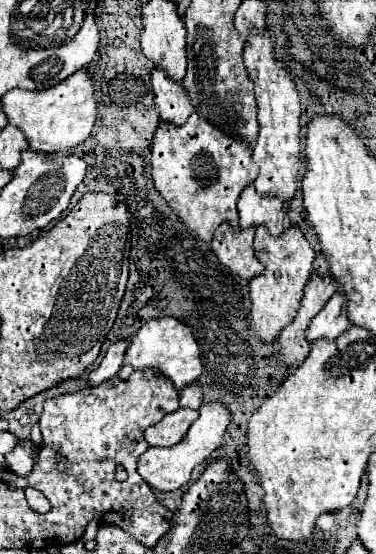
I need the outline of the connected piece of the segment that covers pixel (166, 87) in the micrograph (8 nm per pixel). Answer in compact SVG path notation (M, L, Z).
M158 66L152 70L152 88L156 96L156 110L160 112L160 122L172 122L180 126L194 112L190 98L186 98L184 86L170 82L166 72L158 70Z

